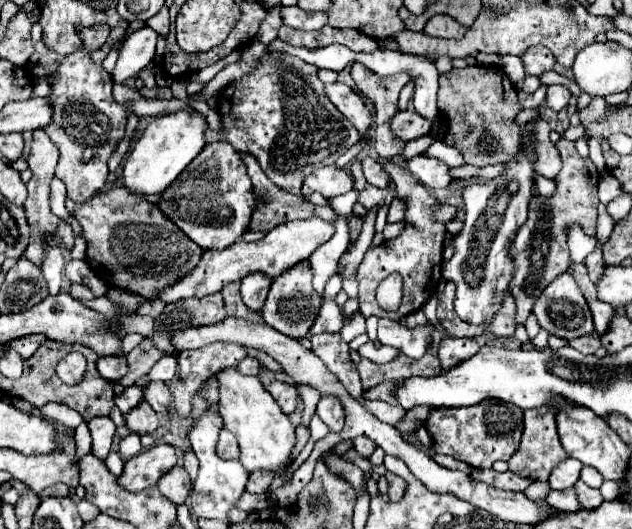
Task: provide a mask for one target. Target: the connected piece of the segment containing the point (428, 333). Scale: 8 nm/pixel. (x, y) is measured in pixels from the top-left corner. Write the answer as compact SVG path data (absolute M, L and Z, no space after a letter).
M379 318L379 328L377 328L377 340L383 346L395 346L401 348L401 352L409 358L419 360L433 336L433 326L427 324L423 328L415 328L409 330L405 326L401 326L395 320L387 320L387 318Z

